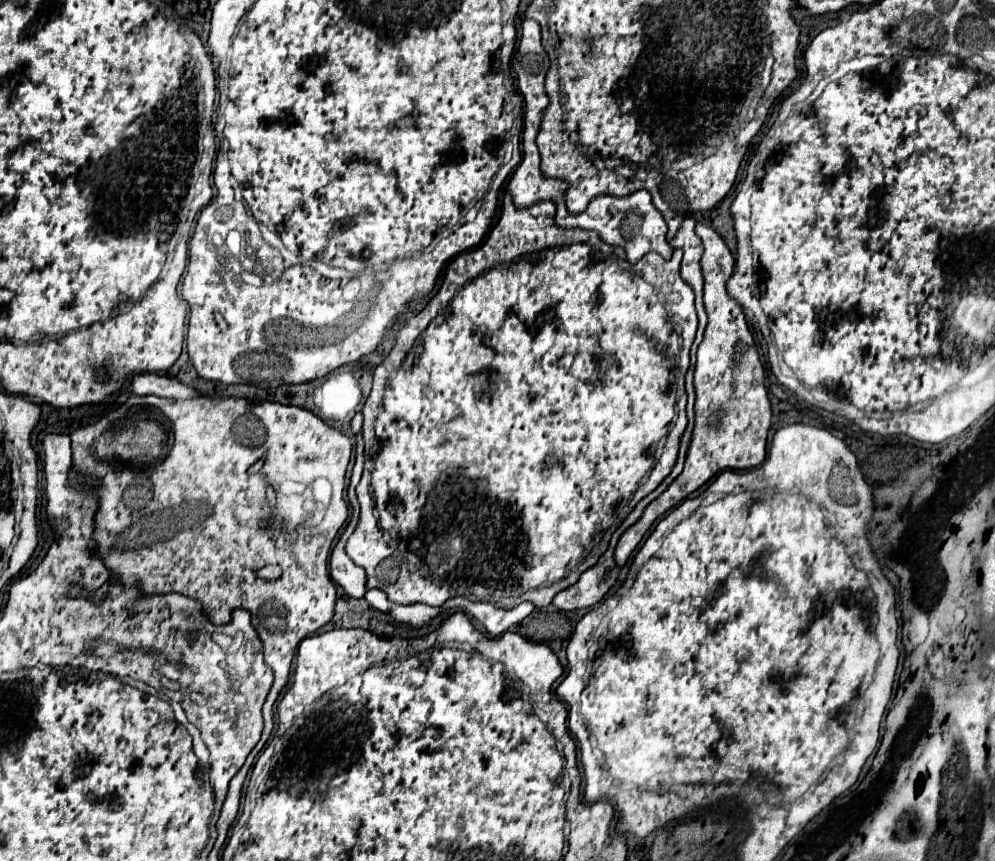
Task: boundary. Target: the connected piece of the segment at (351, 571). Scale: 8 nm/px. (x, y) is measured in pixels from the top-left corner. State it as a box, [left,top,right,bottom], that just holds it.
[330,492,366,598]

